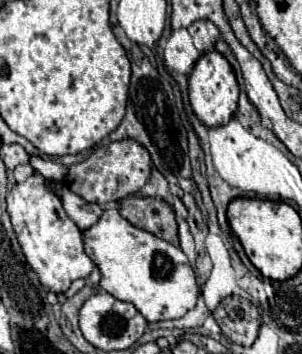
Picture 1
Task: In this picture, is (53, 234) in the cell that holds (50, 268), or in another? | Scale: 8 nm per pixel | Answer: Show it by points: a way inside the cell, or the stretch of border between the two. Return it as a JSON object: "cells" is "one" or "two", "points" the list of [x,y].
{"cells":"one","points":[[50,251]]}

